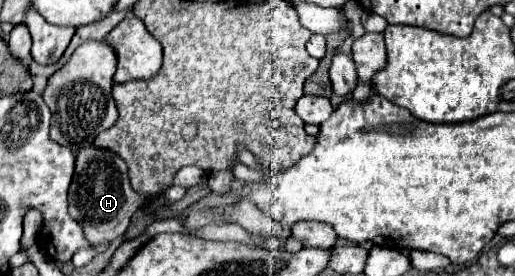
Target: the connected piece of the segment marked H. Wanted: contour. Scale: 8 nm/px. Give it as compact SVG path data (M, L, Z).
M96 144L78 150L74 180L68 190L68 210L70 216L82 226L84 236L92 246L100 246L104 242L114 242L116 238L120 238L126 232L132 214L144 204L146 198L148 196L136 192L130 186L128 166L118 154Z

